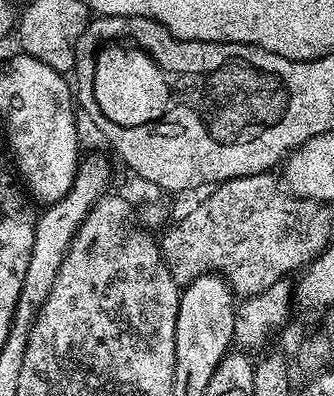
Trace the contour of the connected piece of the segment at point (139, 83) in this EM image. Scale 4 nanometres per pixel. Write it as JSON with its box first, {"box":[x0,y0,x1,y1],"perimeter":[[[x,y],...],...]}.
{"box":[83,35,157,129],"perimeter":[[[111,35],[109,45],[93,45],[93,49],[83,49],[87,53],[97,53],[95,65],[93,65],[93,73],[91,73],[91,95],[95,101],[97,109],[105,109],[105,113],[101,113],[103,119],[107,119],[111,125],[113,121],[123,113],[123,111],[133,111],[131,115],[125,115],[115,129],[125,129],[127,125],[141,125],[151,117],[151,111],[157,111],[157,105],[153,105],[151,109],[151,57],[147,57],[147,45],[143,45],[139,41],[137,35]]]}

